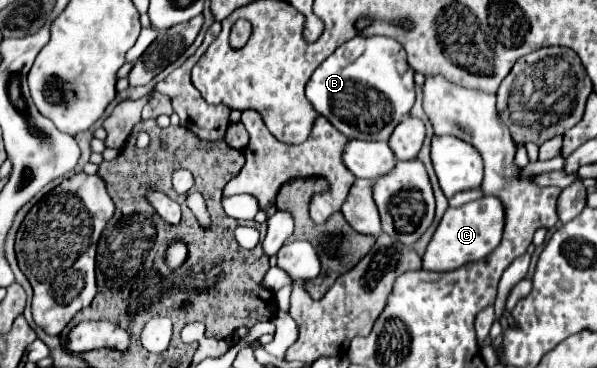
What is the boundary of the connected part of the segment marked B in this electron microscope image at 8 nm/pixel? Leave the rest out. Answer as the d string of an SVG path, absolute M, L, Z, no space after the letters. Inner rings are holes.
M356 35L352 41L338 47L310 77L306 85L306 97L314 111L326 117L340 133L348 139L364 141L388 141L392 129L410 113L414 105L414 71L406 61L406 51L398 41L390 37L362 37Z

